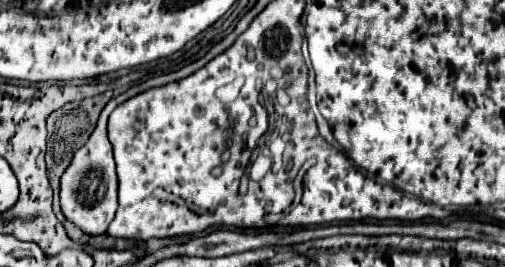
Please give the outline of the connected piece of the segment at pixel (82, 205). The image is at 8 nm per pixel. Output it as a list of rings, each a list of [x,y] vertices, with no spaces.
[[[143,82],[139,86],[129,88],[121,96],[117,96],[117,100],[111,100],[103,108],[103,112],[97,120],[97,126],[95,126],[93,134],[89,136],[87,144],[75,152],[69,168],[61,176],[61,210],[69,222],[77,224],[87,234],[105,234],[107,226],[113,220],[115,210],[117,210],[117,176],[115,176],[115,162],[113,162],[111,144],[107,140],[107,118],[125,100],[137,96],[139,92],[153,88],[149,84],[151,82]]]

